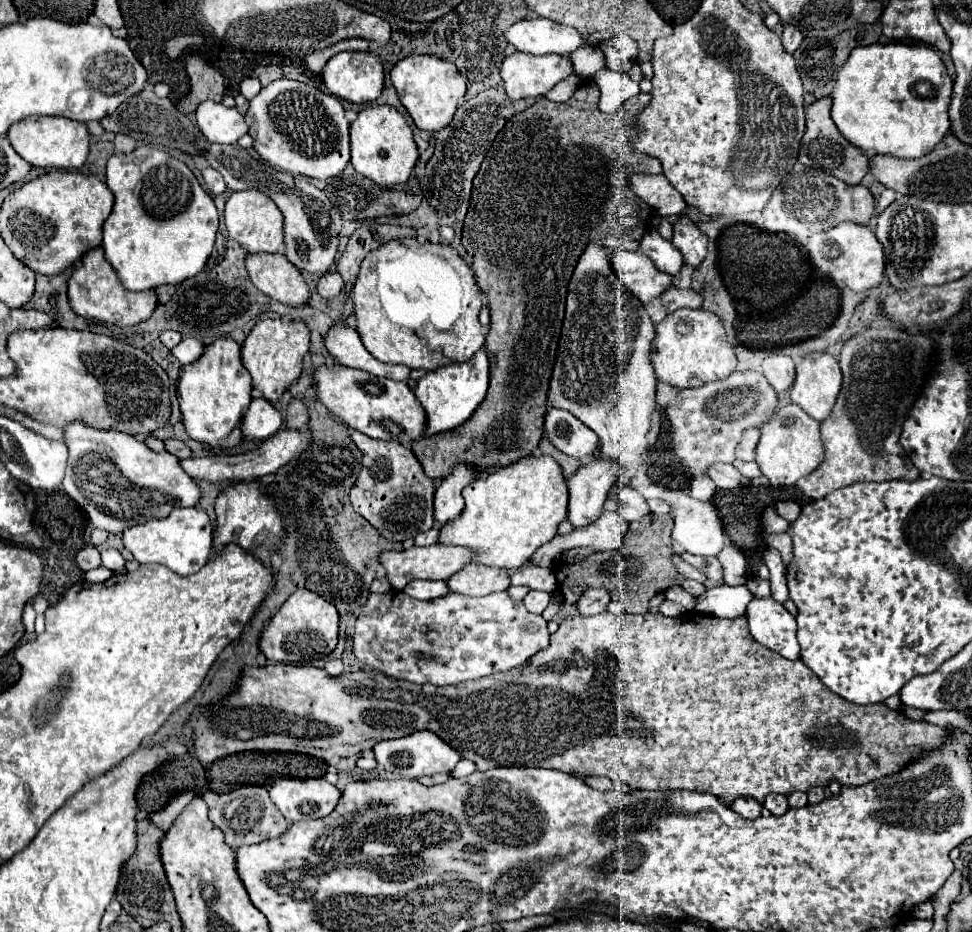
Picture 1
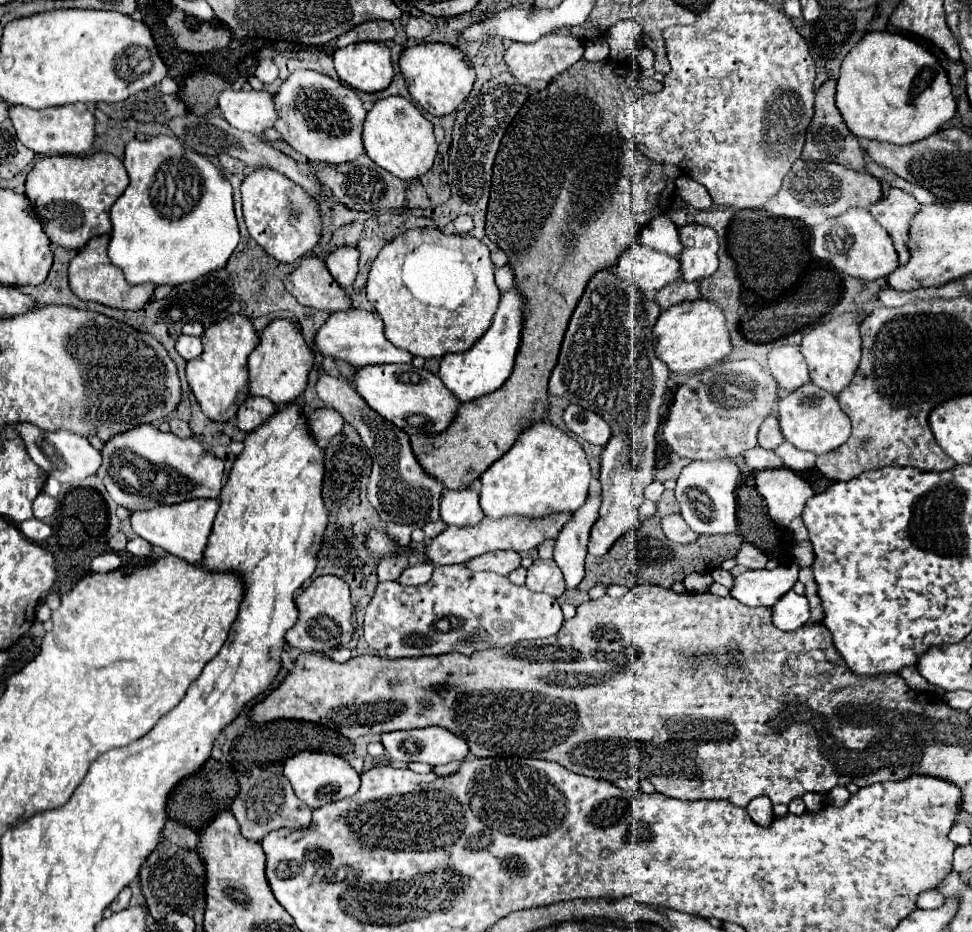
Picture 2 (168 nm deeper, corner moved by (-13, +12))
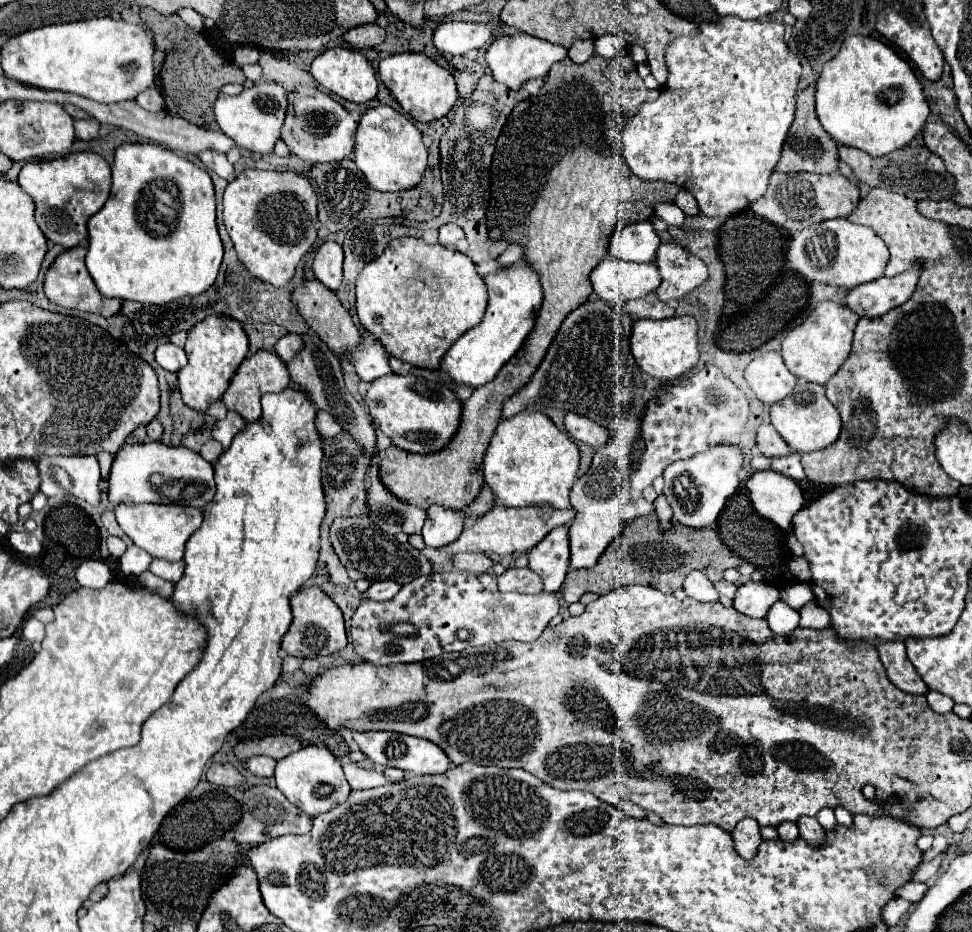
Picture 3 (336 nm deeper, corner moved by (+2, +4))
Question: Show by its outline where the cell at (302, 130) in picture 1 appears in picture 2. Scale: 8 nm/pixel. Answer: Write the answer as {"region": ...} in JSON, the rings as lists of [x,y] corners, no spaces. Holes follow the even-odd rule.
{"region":[[[296,70],[274,94],[274,106],[278,112],[274,128],[282,134],[282,140],[304,158],[312,162],[344,164],[356,160],[356,156],[364,152],[362,122],[366,110],[356,92],[342,82],[314,70]]]}

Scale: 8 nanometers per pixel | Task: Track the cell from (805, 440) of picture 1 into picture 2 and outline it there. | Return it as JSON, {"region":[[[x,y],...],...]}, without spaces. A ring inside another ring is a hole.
{"region":[[[804,384],[802,388],[784,396],[778,402],[778,410],[780,410],[780,432],[784,440],[798,450],[822,456],[840,448],[850,438],[850,420],[840,410],[836,396],[824,392],[822,388],[816,388],[816,384]]]}

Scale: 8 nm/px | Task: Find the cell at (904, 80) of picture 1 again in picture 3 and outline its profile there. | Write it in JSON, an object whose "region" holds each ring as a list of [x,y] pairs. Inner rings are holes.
{"region":[[[849,36],[837,56],[823,66],[815,106],[821,126],[837,144],[859,148],[871,156],[907,146],[929,116],[923,88],[909,64],[893,48],[869,36]]]}

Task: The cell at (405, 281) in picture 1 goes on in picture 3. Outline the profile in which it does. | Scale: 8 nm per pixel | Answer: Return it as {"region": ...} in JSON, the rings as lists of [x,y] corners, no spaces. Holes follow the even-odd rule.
{"region":[[[397,238],[385,252],[369,262],[357,278],[357,316],[367,332],[371,332],[385,350],[417,368],[437,370],[445,352],[453,342],[481,322],[487,308],[487,288],[483,278],[477,274],[475,264],[469,256],[449,250],[441,244],[425,244],[419,238]]]}

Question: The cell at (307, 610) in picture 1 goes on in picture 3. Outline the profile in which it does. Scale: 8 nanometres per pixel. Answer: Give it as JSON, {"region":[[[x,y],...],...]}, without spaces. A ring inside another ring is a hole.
{"region":[[[317,586],[299,590],[295,596],[291,596],[291,608],[293,608],[293,624],[283,636],[281,648],[299,658],[317,658],[317,656],[327,656],[337,650],[343,650],[347,644],[345,636],[345,624],[343,624],[343,614],[339,606]]]}

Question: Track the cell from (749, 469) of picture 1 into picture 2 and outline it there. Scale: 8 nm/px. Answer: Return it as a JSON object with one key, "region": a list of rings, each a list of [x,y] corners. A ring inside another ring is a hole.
{"region":[[[788,442],[780,444],[774,452],[784,460],[784,466],[790,468],[790,470],[798,472],[798,470],[810,470],[810,468],[814,468],[816,456],[812,456],[812,452],[796,452],[792,448],[792,444],[788,444]]]}

